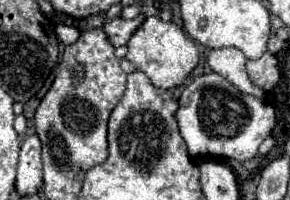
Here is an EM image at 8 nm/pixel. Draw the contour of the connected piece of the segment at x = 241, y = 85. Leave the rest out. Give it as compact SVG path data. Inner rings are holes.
M216 48L208 54L208 66L232 82L240 92L252 94L256 98L264 98L264 90L254 86L244 68L246 56L238 48Z

